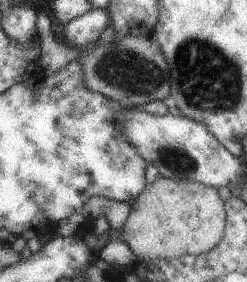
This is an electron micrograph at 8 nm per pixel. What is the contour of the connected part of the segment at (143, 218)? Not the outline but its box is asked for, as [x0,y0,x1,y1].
[108,175,226,261]

